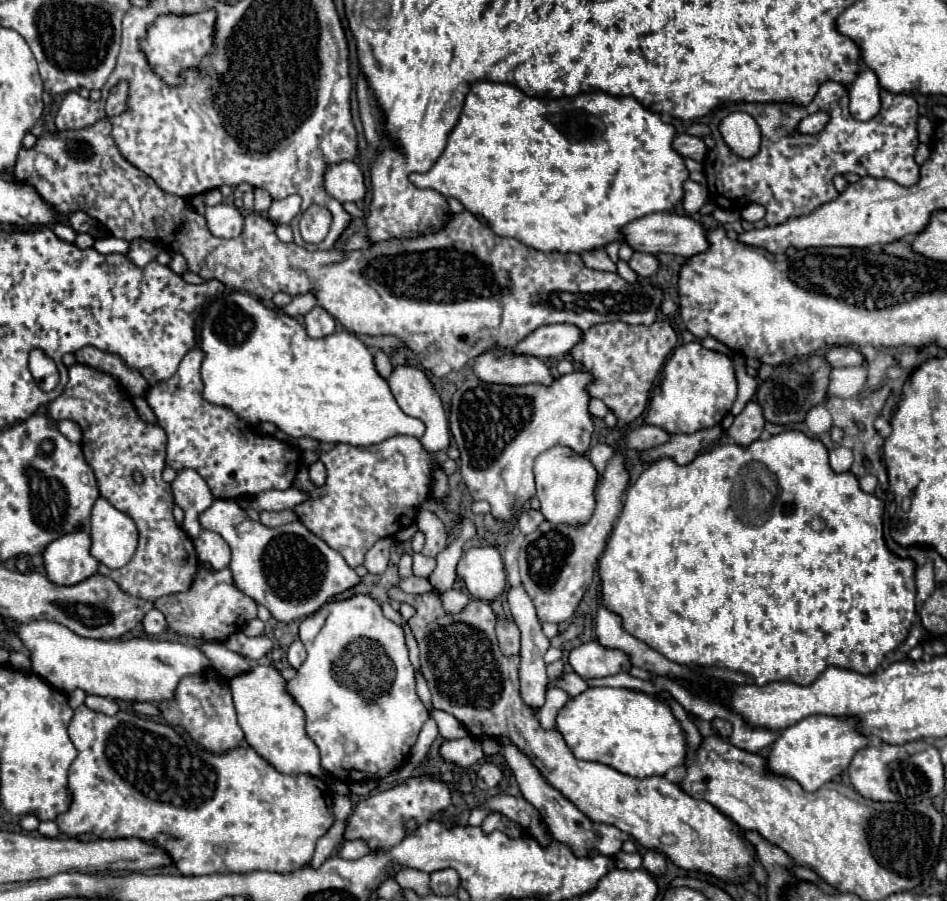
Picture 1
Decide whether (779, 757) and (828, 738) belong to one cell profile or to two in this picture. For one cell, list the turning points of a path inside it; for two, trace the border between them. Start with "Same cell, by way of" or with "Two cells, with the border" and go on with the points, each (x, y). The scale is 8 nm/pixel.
Same cell, by way of (830, 744)

